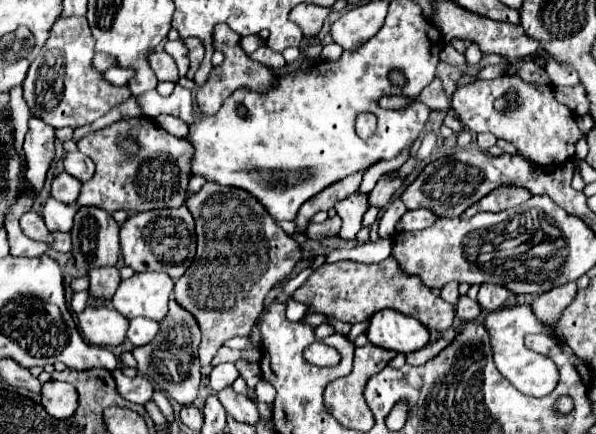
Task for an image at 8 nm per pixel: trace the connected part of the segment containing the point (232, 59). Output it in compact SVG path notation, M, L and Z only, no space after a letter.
M218 24L218 28L214 28L214 40L212 40L212 44L214 44L216 50L220 50L220 52L224 54L224 62L210 72L208 80L204 82L204 86L202 86L202 88L198 90L198 94L196 94L198 108L200 108L202 114L216 114L216 112L220 110L222 102L224 102L234 90L238 90L238 88L242 88L242 86L246 86L246 88L256 88L256 90L262 92L262 88L266 90L268 84L274 80L274 72L272 72L270 68L266 68L266 66L250 60L250 58L242 52L242 48L240 48L240 36L238 36L236 32L232 32L226 24Z

